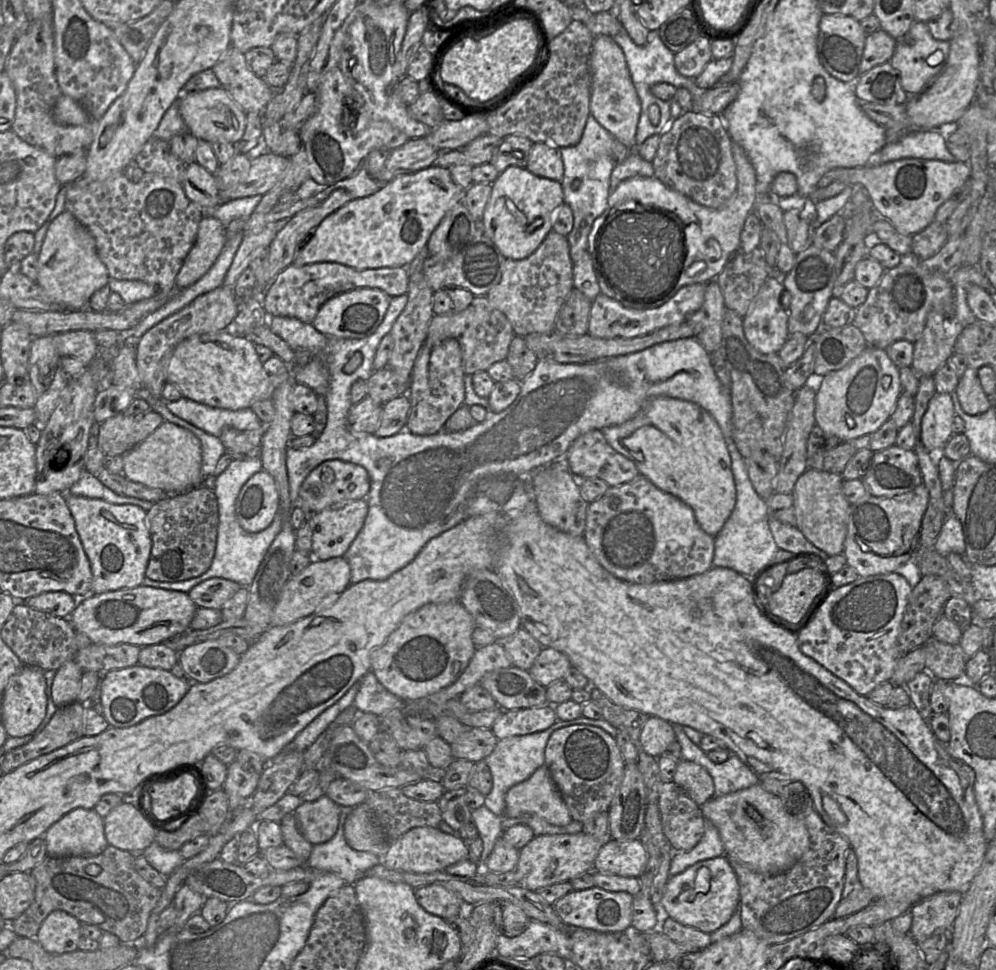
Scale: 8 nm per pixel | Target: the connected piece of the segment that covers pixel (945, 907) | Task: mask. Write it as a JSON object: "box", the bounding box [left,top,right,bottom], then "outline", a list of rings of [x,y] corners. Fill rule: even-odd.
{"box":[909,891,962,943],"outline":[[[941,891],[912,905],[909,910],[912,915],[909,935],[919,943],[938,929],[950,929],[962,898],[960,892]]]}

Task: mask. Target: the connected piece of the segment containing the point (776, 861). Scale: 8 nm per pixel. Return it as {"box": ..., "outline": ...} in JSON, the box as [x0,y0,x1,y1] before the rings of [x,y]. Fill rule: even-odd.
{"box":[700,782,809,875],"outline":[[[760,782],[730,794],[714,796],[700,807],[705,819],[717,828],[725,848],[725,856],[736,857],[757,873],[775,875],[788,871],[809,848],[809,833],[804,822],[791,815],[783,801],[765,790]]]}

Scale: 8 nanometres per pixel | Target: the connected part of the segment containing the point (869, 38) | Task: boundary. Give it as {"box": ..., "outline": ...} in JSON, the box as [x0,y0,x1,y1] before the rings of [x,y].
{"box":[859,28,897,74],"outline":[[[881,28],[866,36],[859,73],[864,74],[873,67],[890,62],[897,40]]]}

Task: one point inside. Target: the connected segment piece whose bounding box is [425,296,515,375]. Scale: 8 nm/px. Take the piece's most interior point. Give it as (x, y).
(484, 334)

